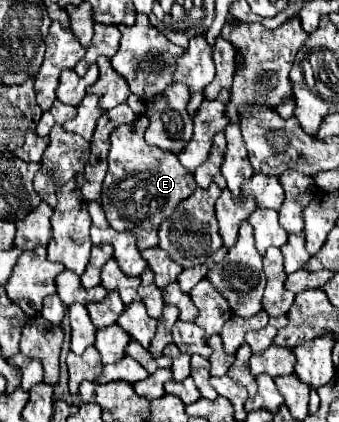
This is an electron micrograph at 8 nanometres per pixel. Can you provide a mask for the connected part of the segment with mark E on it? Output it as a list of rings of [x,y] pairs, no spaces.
[[[141,115],[137,121],[119,125],[111,131],[109,169],[103,179],[101,207],[115,231],[127,231],[137,237],[137,249],[157,247],[157,227],[175,211],[175,207],[195,191],[195,179],[189,175],[173,153],[145,143],[143,133],[149,119]]]

